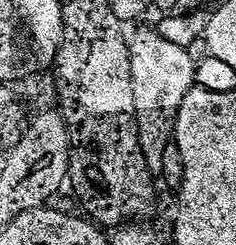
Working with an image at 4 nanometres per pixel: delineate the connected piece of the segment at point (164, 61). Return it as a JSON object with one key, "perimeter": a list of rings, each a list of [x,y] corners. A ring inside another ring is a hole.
{"perimeter":[[[141,29],[134,37],[128,38],[129,58],[131,59],[131,83],[135,83],[135,111],[137,112],[137,130],[139,131],[139,147],[143,151],[143,159],[147,159],[150,173],[157,175],[165,165],[165,156],[171,153],[171,146],[177,132],[177,112],[183,107],[183,99],[198,84],[197,65],[193,57],[181,45],[176,45],[169,37],[156,33],[153,29]]]}

